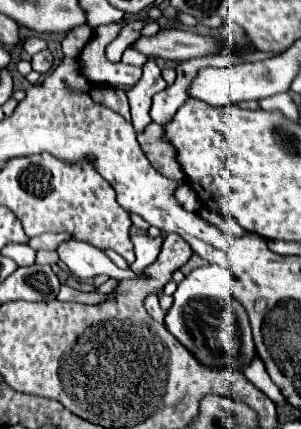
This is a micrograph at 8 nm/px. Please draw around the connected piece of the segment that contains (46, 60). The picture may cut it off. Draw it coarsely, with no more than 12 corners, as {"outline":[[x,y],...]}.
{"outline":[[48,50],[32,56],[32,68],[40,74],[52,70],[52,54]]}

